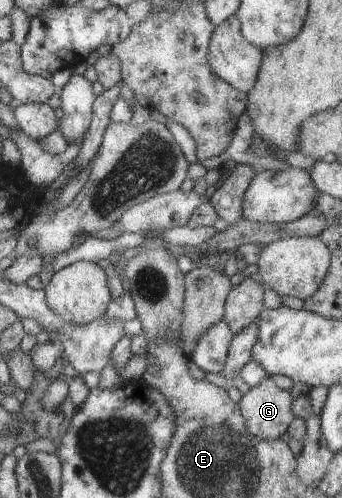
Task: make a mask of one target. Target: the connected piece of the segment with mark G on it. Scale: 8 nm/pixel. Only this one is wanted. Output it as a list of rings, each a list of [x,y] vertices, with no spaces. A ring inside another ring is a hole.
[[[268,375],[243,393],[239,402],[248,433],[261,440],[278,438],[295,418],[290,392],[276,387]]]

